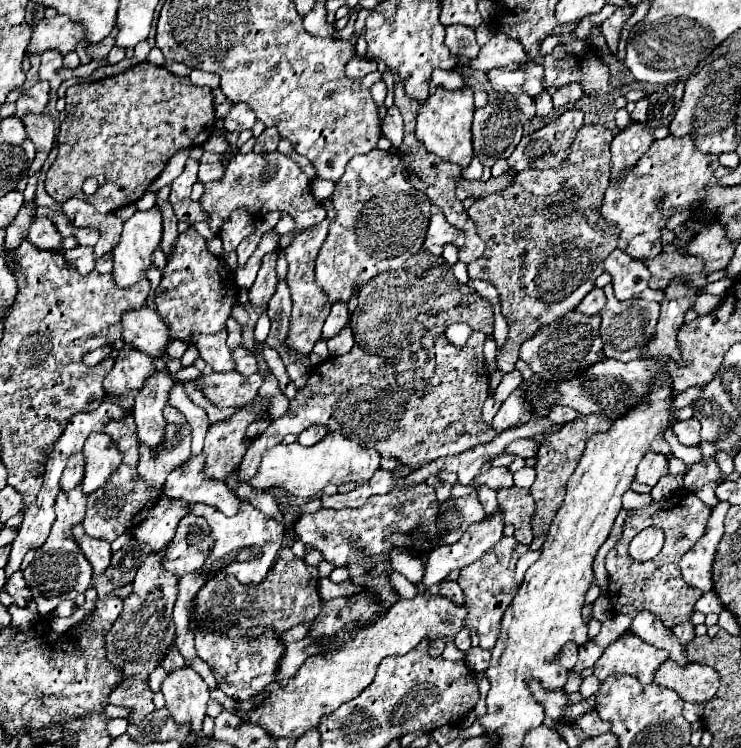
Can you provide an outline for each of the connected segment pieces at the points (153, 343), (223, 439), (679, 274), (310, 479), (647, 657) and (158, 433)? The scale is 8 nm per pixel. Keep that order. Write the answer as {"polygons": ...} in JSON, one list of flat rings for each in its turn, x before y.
{"polygons":[[[152,308,128,310,122,314,122,340,150,356,164,354,170,342,168,328]],[[256,396,252,400,252,404,248,406,240,406,230,418,222,420,222,422,216,422,208,428,208,434,206,434,206,442,204,442,204,454,206,454,206,474,210,478,218,478,218,480,226,480,230,476,230,472,240,464,240,458,244,458,244,450,248,448,248,438,246,438,246,428,260,420,266,410,268,410,268,404,270,400,264,398,264,396]],[[662,252,660,256,652,258,652,262,646,262,652,280,650,280,650,288,652,290,664,290,672,278,686,278,686,282,690,280,690,284,696,286,706,286,708,280,708,272,704,270,704,260,696,258,696,256,680,256,676,252,666,254]],[[330,432,322,442,314,446,302,446,302,444,276,444,272,450,268,450,260,462,260,470,248,482,256,490,268,490,268,488,282,488,290,496,298,498,312,498,316,496,326,484,346,484,346,482,366,482,372,478,372,474,378,470,380,454,376,450,362,448,354,444,352,440,344,438,342,434]],[[622,634,600,656,594,666,594,676,602,682,610,674,630,674,642,684,652,684,656,670,668,660,668,652,642,642,634,634]],[[168,370,152,374,148,382,138,390,134,404,134,422,138,426,138,440,148,446,158,446,162,442,166,420,162,418,162,408,168,400,174,378]]]}

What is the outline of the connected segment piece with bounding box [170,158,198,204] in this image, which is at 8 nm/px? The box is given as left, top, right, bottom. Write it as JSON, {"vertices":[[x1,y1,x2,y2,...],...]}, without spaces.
{"vertices":[[188,158,184,172,172,182,172,192,170,192,170,202,172,202,172,204,174,204,174,202,180,202,180,200,184,200,184,198,190,196,192,186,194,186,194,182,198,180,196,176,198,176,198,162,194,162,192,158]]}

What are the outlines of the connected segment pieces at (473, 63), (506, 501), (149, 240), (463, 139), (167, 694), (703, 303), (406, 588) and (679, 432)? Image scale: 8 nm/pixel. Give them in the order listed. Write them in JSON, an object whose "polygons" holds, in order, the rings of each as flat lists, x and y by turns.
{"polygons":[[[500,30,490,38,490,42,486,46,480,48,480,54,476,58,462,58,458,62,458,66,470,66,474,70,482,70,488,72,496,66,508,66,512,62,516,64,524,64,528,62,530,56,524,52,524,48,520,46,520,42,506,38]],[[502,488,498,490,498,502,500,508,504,510,504,520,506,524,514,524,516,532,514,538,522,544,532,544,532,518,534,518,534,498,530,496,528,490,522,488]],[[158,206,144,210,144,212,138,210,138,212,134,212,132,218,128,218,124,222,120,242,112,250,112,254,114,254,114,272,112,274,116,278,116,286,126,288,146,276,146,268,152,264,150,256,152,256,154,248,158,248,160,240,162,240,162,214,160,214]],[[464,86,460,90,444,90,438,88,434,94,428,96,426,102,418,108,418,126,416,126,416,138,426,146,430,154,436,154,448,162,454,162,458,166,468,166,472,160,472,116,474,116,474,102,472,102,472,88]],[[188,666,170,672,162,682,162,694,166,698,166,708,178,724,190,722,194,732,202,730,210,690,200,674]],[[700,294,696,304,694,304,694,310,698,314,710,314,714,308,718,308,722,304,724,296,712,296,712,294]],[[393,571,388,575,391,584,396,588,401,598,412,599,418,594,418,589,406,577]],[[690,418,684,422,674,422,672,430,684,446,696,446,702,440,700,438,700,422,696,418]]]}

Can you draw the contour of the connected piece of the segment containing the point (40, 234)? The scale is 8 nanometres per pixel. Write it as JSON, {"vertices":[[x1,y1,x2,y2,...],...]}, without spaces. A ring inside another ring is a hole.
{"vertices":[[36,218,30,226,28,240,38,248,38,250,50,250,50,252,62,252,62,236,56,230,54,222,48,218]]}

